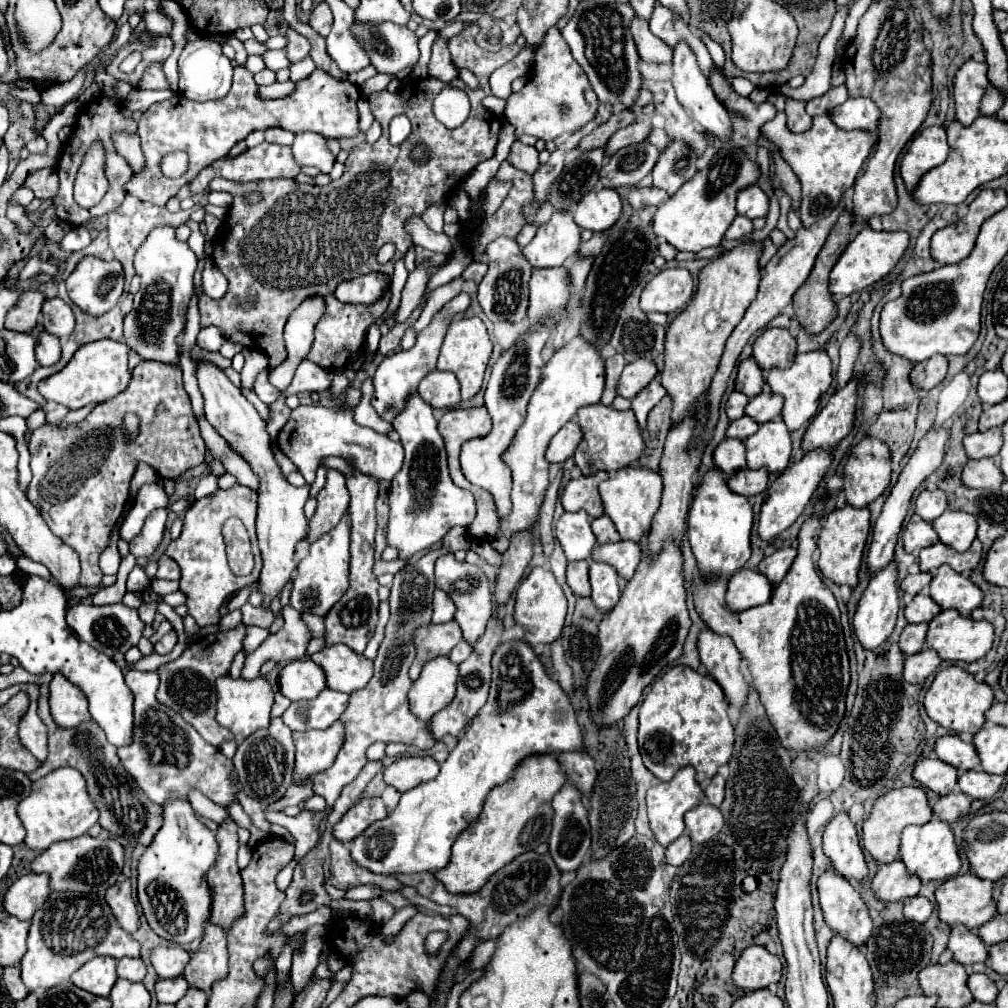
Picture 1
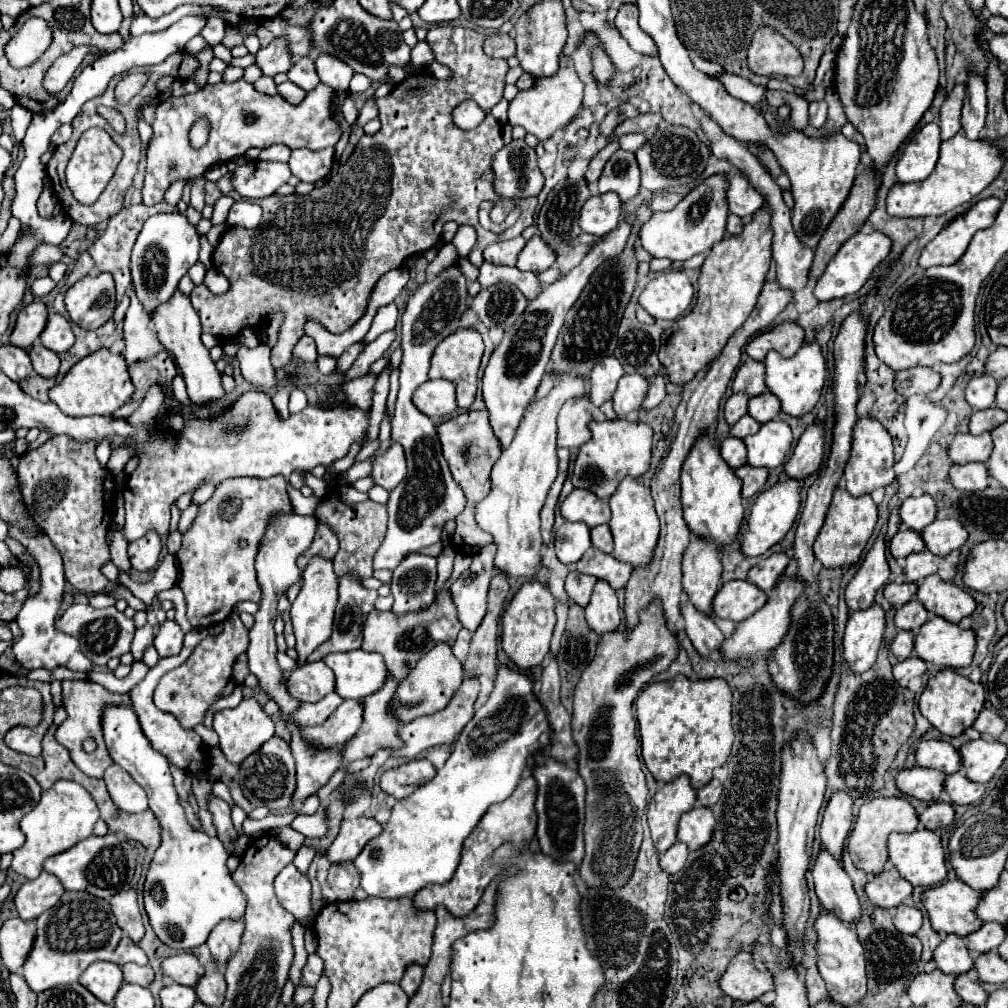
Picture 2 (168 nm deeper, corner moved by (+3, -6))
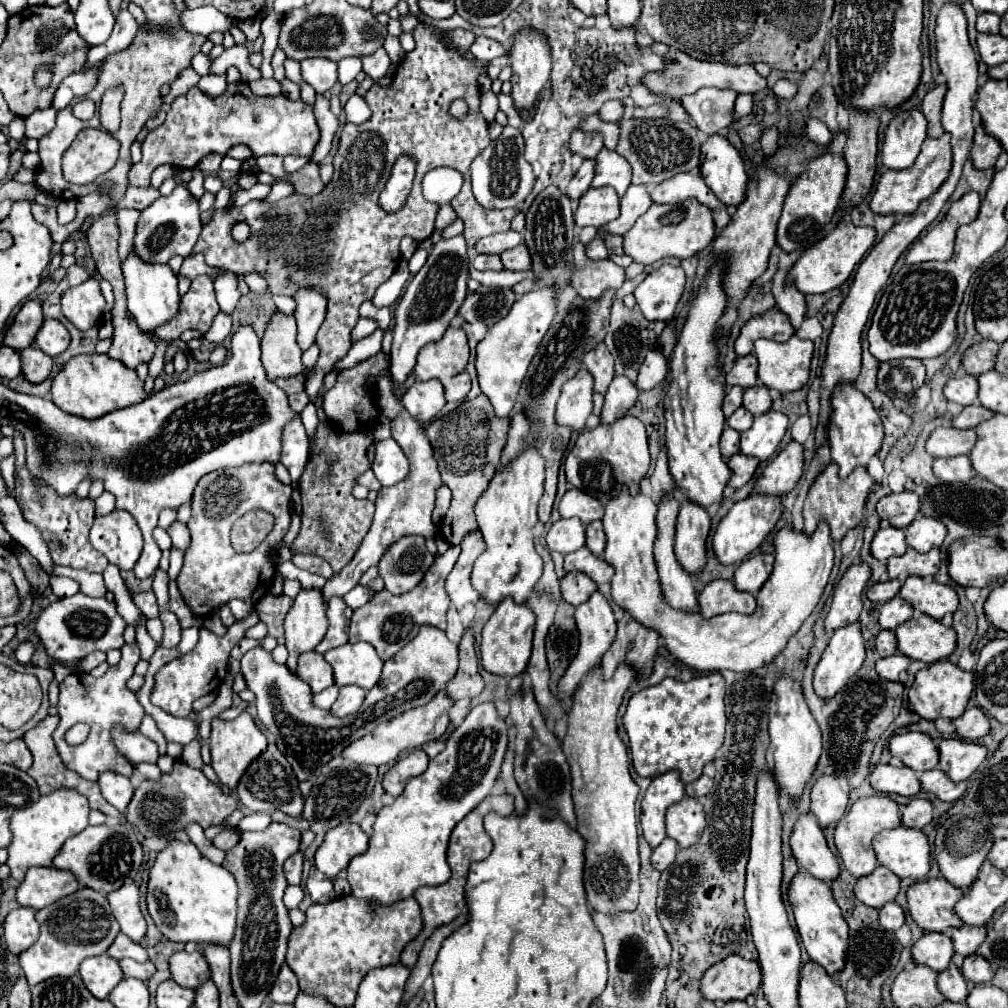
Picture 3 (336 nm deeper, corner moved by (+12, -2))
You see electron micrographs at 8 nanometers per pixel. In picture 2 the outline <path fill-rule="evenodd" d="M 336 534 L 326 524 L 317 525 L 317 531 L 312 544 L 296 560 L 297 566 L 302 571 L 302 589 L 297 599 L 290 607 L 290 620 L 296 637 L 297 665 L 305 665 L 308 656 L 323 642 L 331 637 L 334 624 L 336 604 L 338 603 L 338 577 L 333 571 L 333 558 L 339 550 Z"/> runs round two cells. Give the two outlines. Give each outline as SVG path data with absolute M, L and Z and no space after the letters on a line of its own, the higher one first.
M318 523L312 544L310 544L309 548L307 548L296 560L299 570L306 570L310 560L315 557L322 557L329 561L333 561L339 547L338 538L336 534L331 531L331 528L326 526L326 524Z
M322 557L310 560L302 571L302 589L290 607L290 620L296 637L297 665L305 665L308 656L331 637L336 604L338 603L338 577L333 571L333 562Z

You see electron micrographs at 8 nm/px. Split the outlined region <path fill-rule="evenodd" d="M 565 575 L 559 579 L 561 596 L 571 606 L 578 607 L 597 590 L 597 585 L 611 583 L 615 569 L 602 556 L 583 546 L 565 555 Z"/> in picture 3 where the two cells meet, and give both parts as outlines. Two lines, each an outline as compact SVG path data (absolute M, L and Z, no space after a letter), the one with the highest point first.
M585 545L576 552L565 555L563 567L565 573L578 571L588 575L596 585L611 583L615 574L615 569L602 556L593 554Z
M578 571L565 573L559 583L562 599L575 607L586 602L597 590L596 583L588 575Z

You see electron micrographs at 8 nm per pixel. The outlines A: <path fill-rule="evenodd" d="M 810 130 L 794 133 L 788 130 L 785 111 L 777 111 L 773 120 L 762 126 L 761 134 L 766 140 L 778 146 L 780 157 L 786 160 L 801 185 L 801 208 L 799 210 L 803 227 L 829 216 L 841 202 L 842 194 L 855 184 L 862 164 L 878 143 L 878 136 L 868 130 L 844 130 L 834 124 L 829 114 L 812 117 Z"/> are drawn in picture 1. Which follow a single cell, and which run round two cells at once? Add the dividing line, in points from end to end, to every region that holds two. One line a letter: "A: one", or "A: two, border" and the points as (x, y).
A: one

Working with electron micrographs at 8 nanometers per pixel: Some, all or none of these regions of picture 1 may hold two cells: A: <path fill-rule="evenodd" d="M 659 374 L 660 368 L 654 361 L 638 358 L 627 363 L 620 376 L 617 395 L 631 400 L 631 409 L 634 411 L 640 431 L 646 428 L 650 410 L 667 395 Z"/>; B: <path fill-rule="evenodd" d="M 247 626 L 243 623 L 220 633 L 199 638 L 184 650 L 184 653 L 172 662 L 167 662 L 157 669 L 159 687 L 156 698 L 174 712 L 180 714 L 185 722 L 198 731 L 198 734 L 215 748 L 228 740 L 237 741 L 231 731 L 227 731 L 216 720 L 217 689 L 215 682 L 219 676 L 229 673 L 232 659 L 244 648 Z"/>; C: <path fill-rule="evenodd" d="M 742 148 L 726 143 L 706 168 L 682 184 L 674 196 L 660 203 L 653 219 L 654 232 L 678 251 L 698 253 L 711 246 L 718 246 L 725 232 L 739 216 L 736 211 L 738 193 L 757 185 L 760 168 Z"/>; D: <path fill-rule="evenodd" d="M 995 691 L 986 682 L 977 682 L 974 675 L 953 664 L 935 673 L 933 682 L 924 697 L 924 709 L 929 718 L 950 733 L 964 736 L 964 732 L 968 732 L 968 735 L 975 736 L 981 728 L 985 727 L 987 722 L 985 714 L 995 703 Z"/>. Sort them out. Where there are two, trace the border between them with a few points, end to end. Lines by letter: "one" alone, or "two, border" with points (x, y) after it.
A: two, border (657, 377), (654, 377), (631, 401)
B: one
C: one
D: one

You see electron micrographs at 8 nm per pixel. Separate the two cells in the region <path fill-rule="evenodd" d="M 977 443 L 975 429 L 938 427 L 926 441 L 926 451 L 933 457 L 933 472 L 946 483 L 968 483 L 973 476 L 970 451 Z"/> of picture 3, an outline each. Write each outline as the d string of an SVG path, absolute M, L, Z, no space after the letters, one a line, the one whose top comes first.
M952 426L938 427L926 441L926 451L935 458L955 458L970 455L977 443L975 429L956 429Z
M969 455L955 458L933 459L933 472L946 483L968 483L973 476L972 461Z

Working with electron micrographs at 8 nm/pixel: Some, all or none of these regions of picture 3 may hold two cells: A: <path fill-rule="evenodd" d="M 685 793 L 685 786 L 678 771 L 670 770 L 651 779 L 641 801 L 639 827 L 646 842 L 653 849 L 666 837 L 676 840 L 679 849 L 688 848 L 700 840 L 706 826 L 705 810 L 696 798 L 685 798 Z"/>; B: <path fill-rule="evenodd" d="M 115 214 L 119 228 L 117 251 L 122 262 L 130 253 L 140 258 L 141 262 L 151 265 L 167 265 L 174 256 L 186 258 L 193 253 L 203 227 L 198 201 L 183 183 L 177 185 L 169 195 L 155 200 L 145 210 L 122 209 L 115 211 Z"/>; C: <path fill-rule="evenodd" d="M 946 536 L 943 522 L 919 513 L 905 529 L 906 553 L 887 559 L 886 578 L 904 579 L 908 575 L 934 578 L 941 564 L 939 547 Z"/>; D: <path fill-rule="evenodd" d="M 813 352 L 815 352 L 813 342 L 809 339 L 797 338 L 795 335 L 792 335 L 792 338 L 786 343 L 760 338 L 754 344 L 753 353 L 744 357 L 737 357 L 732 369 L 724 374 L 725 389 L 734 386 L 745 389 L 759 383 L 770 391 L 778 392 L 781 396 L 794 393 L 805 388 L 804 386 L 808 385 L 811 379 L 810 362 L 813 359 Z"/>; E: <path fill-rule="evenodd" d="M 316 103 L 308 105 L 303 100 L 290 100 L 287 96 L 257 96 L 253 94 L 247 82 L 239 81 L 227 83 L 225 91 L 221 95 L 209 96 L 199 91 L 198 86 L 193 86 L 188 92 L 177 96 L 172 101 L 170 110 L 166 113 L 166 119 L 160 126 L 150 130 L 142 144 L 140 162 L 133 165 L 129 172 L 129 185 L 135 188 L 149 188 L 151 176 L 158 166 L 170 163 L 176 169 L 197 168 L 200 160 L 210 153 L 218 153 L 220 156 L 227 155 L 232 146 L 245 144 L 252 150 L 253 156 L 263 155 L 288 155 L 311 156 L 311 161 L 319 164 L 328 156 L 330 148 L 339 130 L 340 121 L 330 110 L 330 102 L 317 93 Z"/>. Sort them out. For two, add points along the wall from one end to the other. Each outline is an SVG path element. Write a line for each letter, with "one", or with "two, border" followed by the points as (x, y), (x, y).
A: two, border (684, 798), (670, 805), (665, 812), (664, 827), (667, 836)
B: two, border (140, 211), (135, 221), (132, 252)
C: two, border (908, 547), (920, 552), (928, 551), (935, 546), (938, 547)
D: two, border (754, 352), (757, 361), (756, 378), (759, 382)
E: two, border (313, 105), (312, 111), (319, 128), (319, 138), (311, 155)

